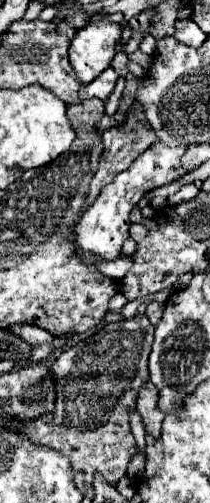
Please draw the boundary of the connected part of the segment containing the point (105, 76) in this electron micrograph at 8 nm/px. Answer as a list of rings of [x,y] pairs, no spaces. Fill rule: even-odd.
[[[106,68],[96,80],[92,80],[92,84],[86,84],[80,88],[80,100],[88,100],[88,98],[98,98],[102,102],[106,102],[110,98],[110,94],[114,92],[118,74],[114,72],[114,68]]]

